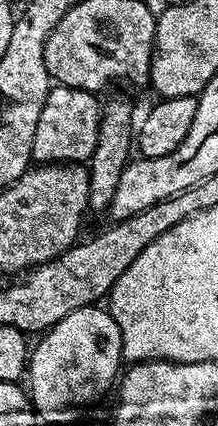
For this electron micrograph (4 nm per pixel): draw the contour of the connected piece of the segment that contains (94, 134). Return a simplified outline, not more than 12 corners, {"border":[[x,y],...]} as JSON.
{"border":[[50,85],[37,164],[88,163],[103,109],[91,90]]}

